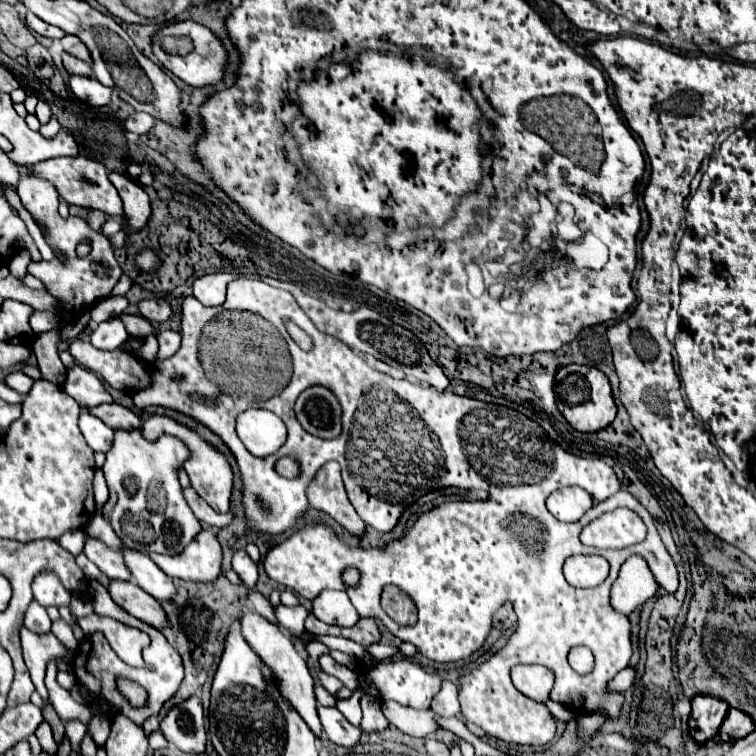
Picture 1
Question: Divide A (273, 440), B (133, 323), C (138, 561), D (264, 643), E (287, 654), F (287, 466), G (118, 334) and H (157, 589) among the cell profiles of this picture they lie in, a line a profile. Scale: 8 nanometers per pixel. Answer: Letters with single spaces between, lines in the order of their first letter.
A
B
C H
D E
F
G

